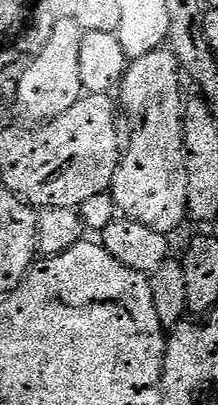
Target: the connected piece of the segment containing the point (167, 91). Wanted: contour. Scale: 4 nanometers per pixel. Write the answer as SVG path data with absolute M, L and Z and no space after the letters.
M162 46L151 54L136 57L125 70L124 83L129 84L139 107L145 111L141 120L141 129L133 136L129 149L124 149L117 165L117 173L113 175L111 197L126 220L134 220L156 232L173 234L189 216L189 159L185 149L183 126L183 99L181 100L181 78L183 71L176 56L168 47Z

